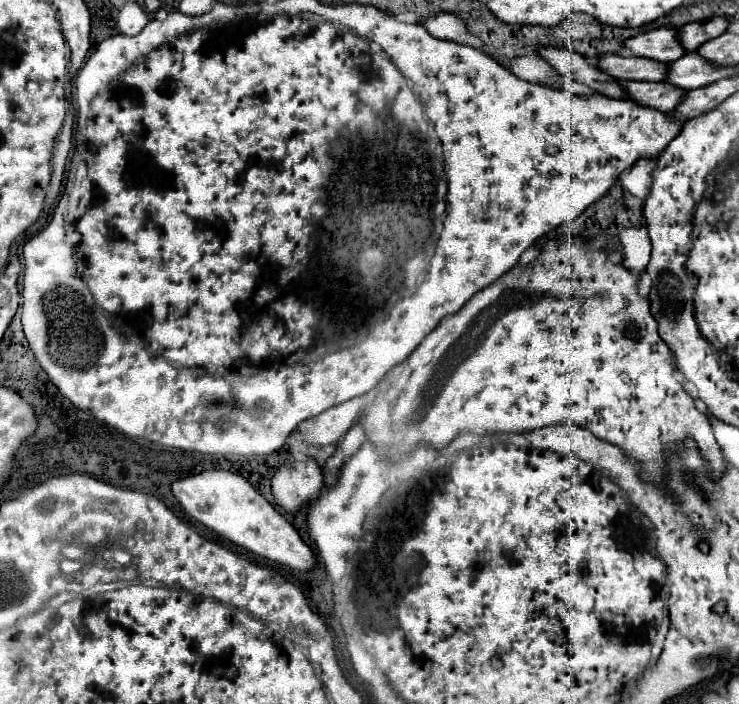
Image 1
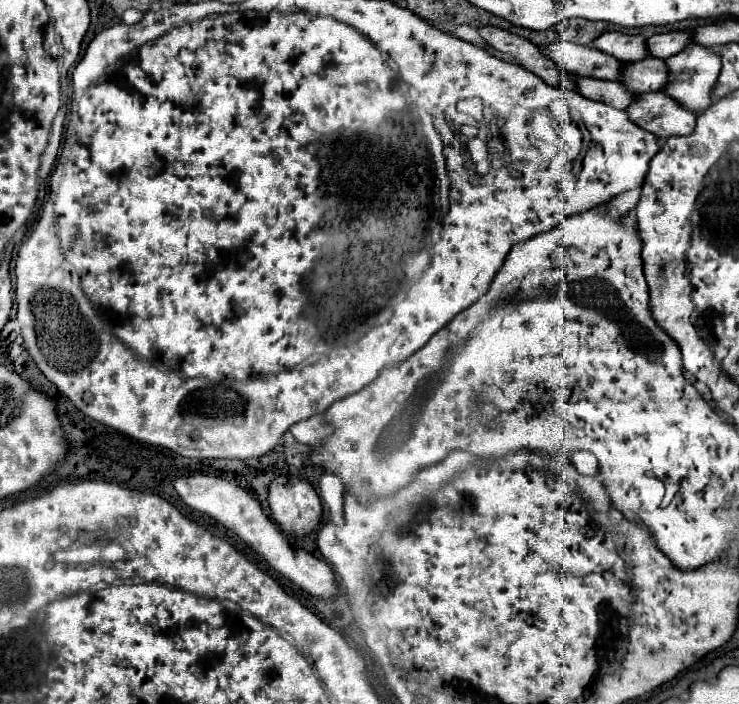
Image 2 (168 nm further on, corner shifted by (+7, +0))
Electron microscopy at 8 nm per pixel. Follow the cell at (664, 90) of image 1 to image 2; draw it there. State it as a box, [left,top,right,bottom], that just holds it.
[573,76,633,110]

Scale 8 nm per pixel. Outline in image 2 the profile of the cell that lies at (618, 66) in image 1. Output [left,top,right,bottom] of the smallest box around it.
[543,42,621,80]

